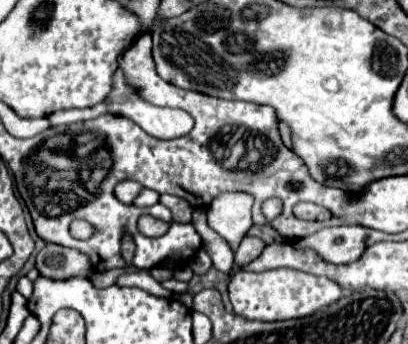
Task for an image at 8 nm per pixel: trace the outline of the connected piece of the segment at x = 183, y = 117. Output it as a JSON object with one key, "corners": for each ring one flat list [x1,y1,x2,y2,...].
{"corners":[[120,68,113,75,112,95,104,103,96,105,92,109,86,109,86,111,78,111,78,109,76,111,70,111,70,123,72,123,72,113,76,113,76,121,84,121,84,119,90,121,90,119,96,119,96,117,106,115,106,113,124,115,124,117,132,119,136,125,140,125,148,135,152,135,152,137,161,140,178,138,180,135,190,133,190,129,192,129,192,117,186,111,180,113,180,109,158,107,158,105,152,105,146,102,139,96,136,89,126,82,125,74]]}

